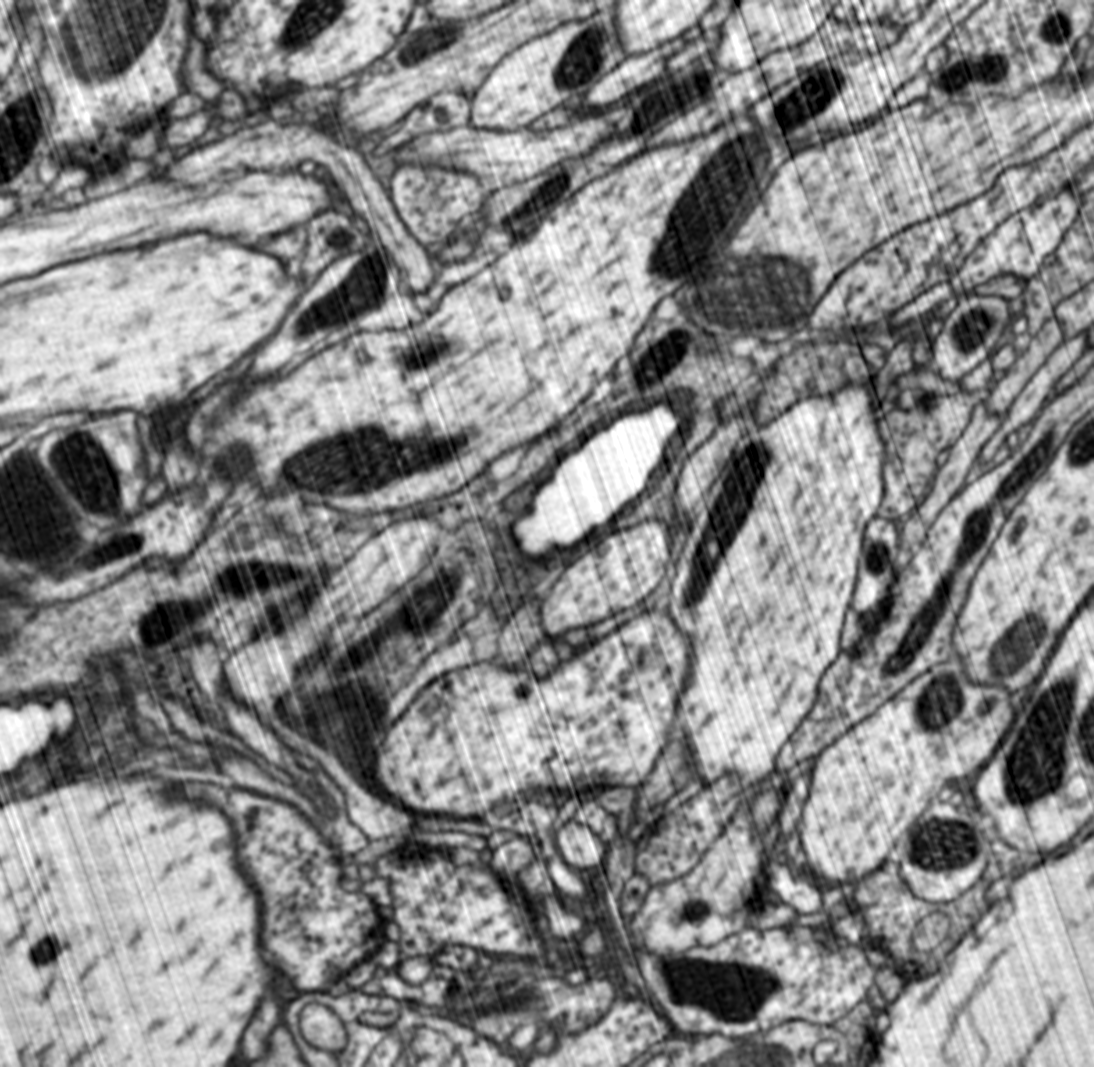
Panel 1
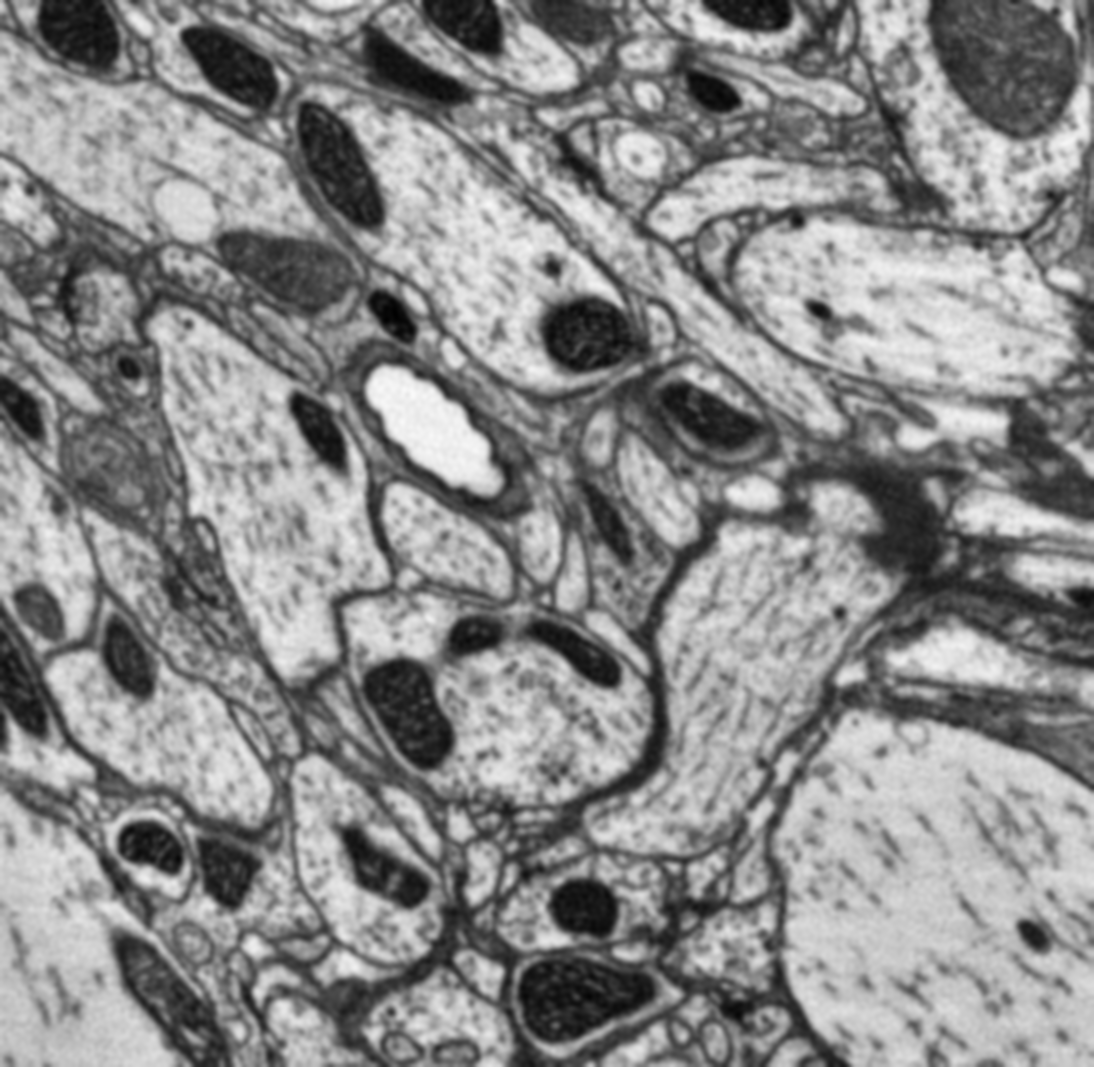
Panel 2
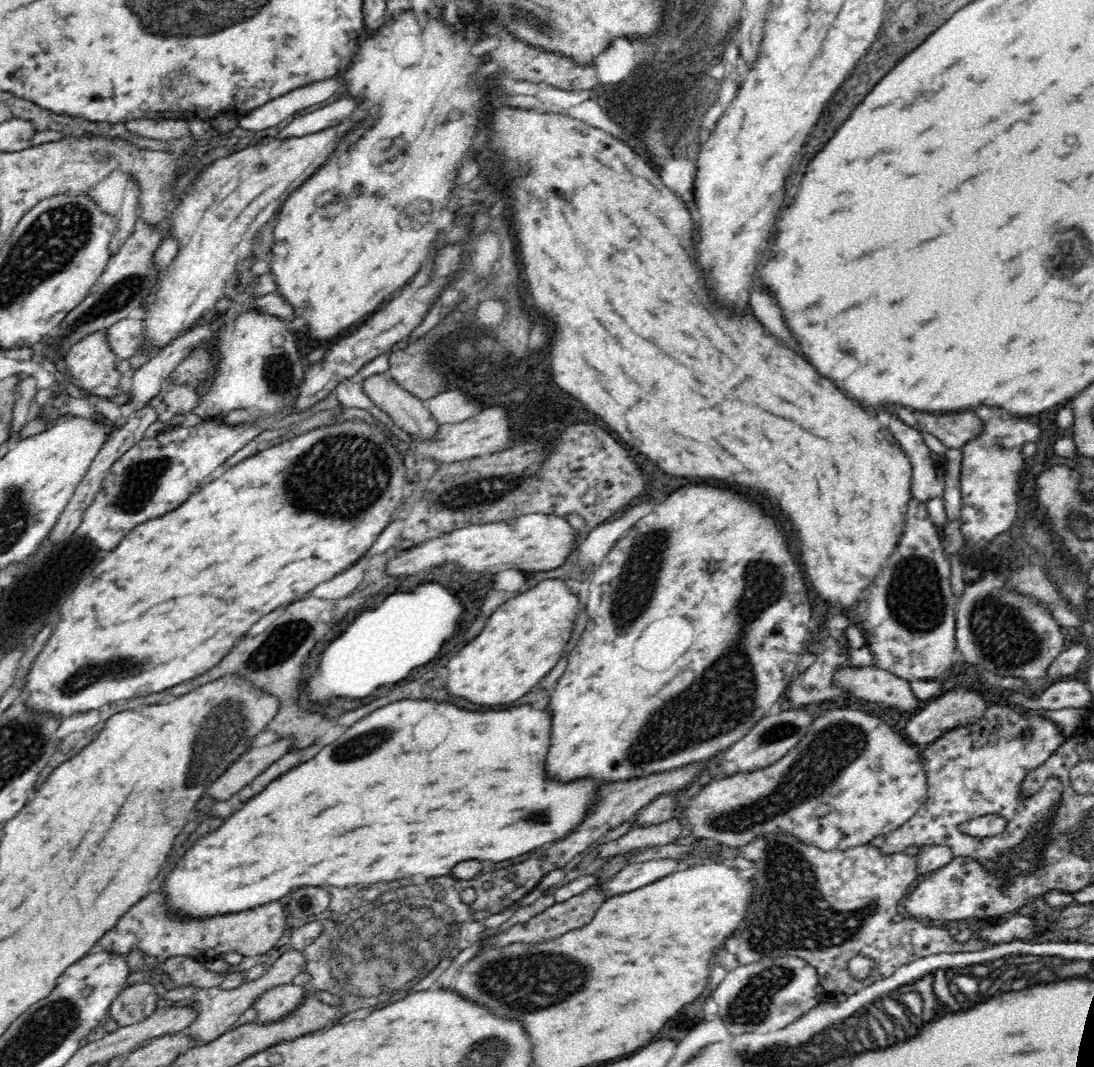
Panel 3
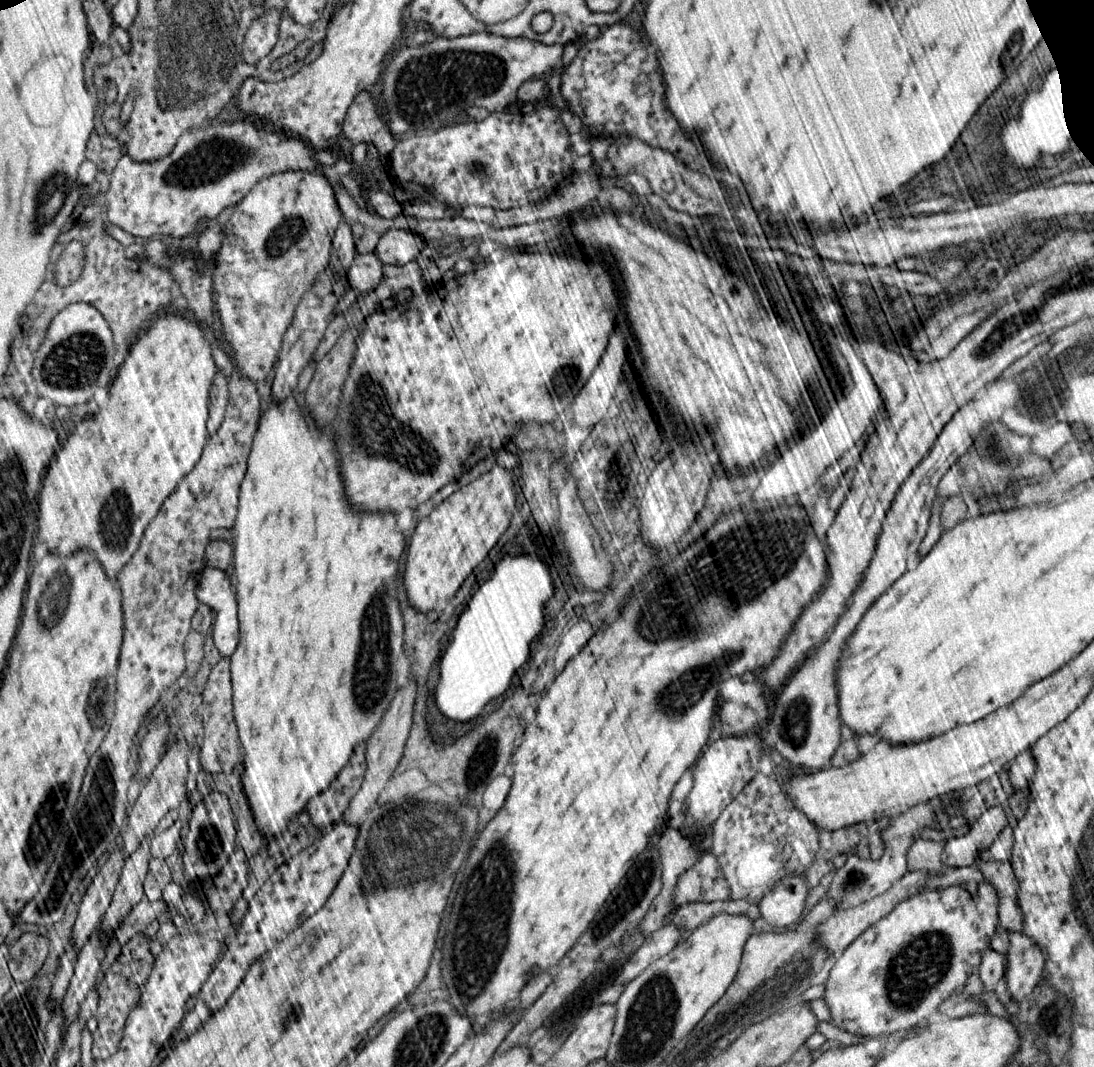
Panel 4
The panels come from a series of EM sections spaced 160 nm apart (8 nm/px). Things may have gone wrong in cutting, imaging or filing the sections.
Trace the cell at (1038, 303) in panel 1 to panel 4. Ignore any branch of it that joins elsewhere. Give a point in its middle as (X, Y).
(118, 993)

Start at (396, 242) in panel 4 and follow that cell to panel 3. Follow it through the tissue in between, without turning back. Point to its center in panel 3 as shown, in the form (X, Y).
(870, 683)

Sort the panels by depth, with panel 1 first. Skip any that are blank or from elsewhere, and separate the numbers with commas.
1, 4, 2, 3

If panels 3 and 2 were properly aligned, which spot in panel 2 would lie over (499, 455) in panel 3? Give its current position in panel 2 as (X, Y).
(612, 470)

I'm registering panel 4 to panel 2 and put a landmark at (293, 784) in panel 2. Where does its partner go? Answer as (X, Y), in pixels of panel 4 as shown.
(227, 377)

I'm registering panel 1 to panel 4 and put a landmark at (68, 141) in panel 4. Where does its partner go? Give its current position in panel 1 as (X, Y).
(876, 1058)

